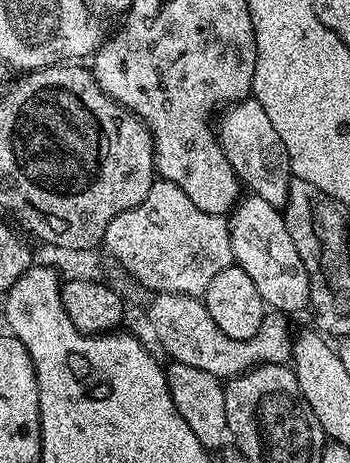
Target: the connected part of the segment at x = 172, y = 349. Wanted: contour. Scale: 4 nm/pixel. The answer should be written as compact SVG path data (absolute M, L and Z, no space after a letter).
M153 294L149 302L149 326L157 342L174 362L191 364L203 372L222 380L236 378L255 366L285 364L290 361L293 338L289 334L286 315L280 312L266 313L263 324L251 340L231 340L219 332L219 324L211 320L204 301L191 294Z

